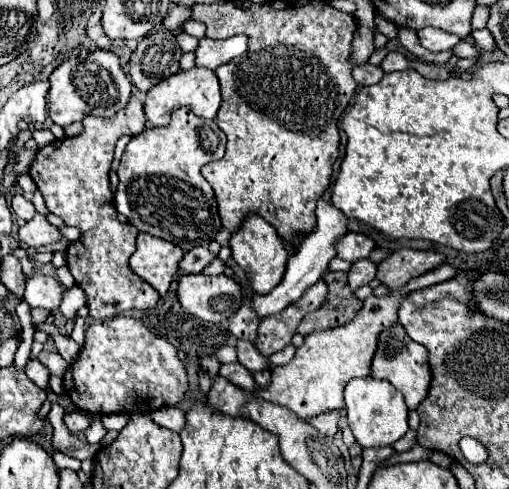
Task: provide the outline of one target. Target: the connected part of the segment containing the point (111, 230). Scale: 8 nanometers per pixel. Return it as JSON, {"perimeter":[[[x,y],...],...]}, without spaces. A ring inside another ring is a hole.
{"perimeter":[[[132,97],[130,105],[126,109],[122,109],[120,113],[116,113],[114,117],[88,115],[88,117],[84,117],[82,123],[84,123],[84,131],[78,137],[64,137],[60,141],[54,141],[54,143],[38,149],[34,163],[30,165],[30,177],[34,179],[36,187],[44,195],[48,211],[58,215],[66,225],[80,229],[80,239],[70,243],[70,247],[66,249],[66,265],[68,265],[70,273],[74,275],[76,285],[80,285],[88,297],[86,305],[90,309],[90,317],[98,321],[98,319],[116,317],[118,313],[128,311],[128,309],[152,309],[158,303],[160,295],[148,283],[144,283],[144,279],[136,277],[136,273],[132,273],[132,269],[128,267],[130,253],[136,249],[138,229],[134,225],[124,225],[118,221],[118,213],[116,213],[114,199],[112,199],[112,187],[110,187],[110,179],[108,179],[112,159],[114,159],[114,145],[116,145],[118,137],[136,135],[136,133],[142,133],[142,129],[144,129],[146,115],[142,109],[142,101]]]}

